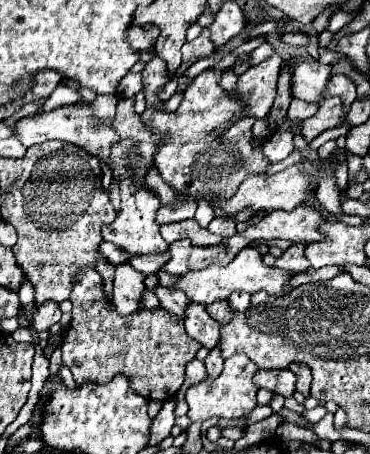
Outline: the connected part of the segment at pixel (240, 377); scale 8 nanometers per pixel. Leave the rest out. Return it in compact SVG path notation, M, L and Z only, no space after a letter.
M234 354L224 362L222 374L214 382L198 382L186 390L186 402L190 406L188 418L192 422L204 422L208 418L240 418L256 408L256 392L258 386L252 382L258 372L256 364L248 360L244 354Z

